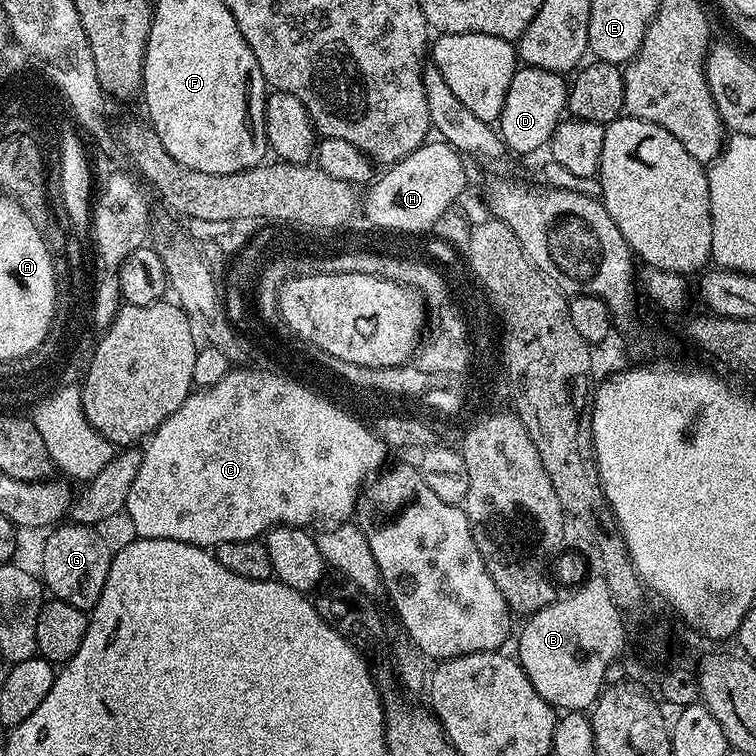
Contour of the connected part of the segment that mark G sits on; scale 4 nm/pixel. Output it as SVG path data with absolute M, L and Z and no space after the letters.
M61 523L47 533L47 538L42 573L43 587L48 592L52 591L51 595L55 599L70 606L85 610L95 608L106 586L114 552L102 542L95 527L87 524Z

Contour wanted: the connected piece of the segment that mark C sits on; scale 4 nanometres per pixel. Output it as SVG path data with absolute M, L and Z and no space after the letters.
M244 370L229 371L229 373L224 376L222 382L218 382L216 386L212 388L205 388L203 390L196 390L192 393L189 393L182 406L180 406L178 410L176 410L174 414L170 416L170 418L164 420L163 423L161 423L159 427L156 428L156 431L152 434L152 436L149 437L147 444L148 446L146 447L145 445L145 448L143 449L144 456L142 460L142 466L139 467L138 475L136 478L134 478L133 485L130 486L130 493L127 499L127 506L125 508L126 512L130 514L130 518L132 518L137 537L139 539L145 540L180 541L186 542L187 544L194 544L207 548L215 548L220 544L225 544L226 542L230 541L254 540L263 537L265 533L267 533L268 529L276 528L279 526L279 524L289 524L295 528L308 528L309 526L313 526L312 524L318 523L319 520L328 520L324 522L347 521L349 517L351 517L348 515L350 515L351 512L353 515L353 513L357 511L360 494L362 489L365 487L366 481L369 478L375 477L377 473L379 473L381 469L385 467L384 459L386 459L388 456L389 447L387 443L379 441L378 438L360 428L358 424L354 424L352 420L348 419L348 417L341 415L340 412L336 410L336 408L331 408L328 406L328 404L324 404L323 401L316 400L316 397L310 396L304 391L300 391L300 388L296 388L296 385L287 384L283 380L278 380L277 378L271 376L249 375Z

